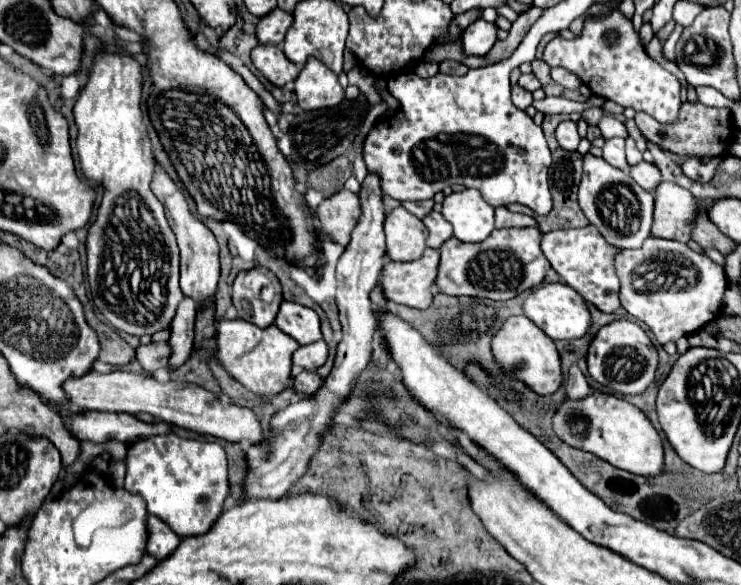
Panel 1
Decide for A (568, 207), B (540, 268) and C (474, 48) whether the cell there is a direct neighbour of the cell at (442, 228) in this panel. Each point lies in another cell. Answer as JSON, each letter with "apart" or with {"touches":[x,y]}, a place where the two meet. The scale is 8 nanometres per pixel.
{"A":"apart","B":{"touches":[445,241]},"C":"apart"}

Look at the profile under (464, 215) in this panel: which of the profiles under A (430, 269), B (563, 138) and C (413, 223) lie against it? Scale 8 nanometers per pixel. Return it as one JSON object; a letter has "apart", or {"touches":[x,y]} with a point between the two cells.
{"A":"apart","B":"apart","C":"apart"}

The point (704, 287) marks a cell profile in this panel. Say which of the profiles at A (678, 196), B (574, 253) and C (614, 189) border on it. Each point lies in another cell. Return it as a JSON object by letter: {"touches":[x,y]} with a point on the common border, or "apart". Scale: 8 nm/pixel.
{"A":{"touches":[668,239]},"B":{"touches":[618,279]},"C":{"touches":[636,248]}}

